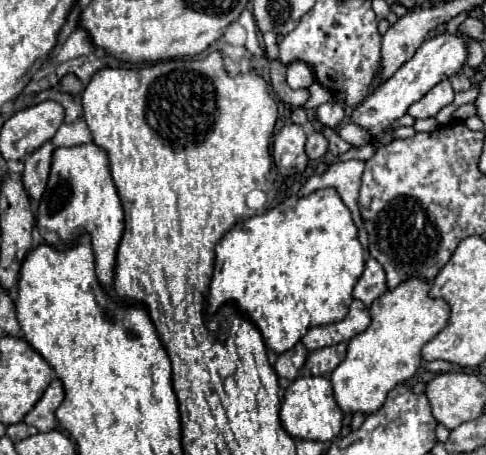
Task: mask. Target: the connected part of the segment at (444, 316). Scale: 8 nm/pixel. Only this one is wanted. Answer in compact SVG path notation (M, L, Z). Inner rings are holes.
M415 276L401 282L397 288L387 290L369 306L369 328L349 340L345 360L331 374L333 394L343 412L377 412L387 398L387 392L417 372L423 344L445 328L451 314L449 302L431 298L429 288L431 282Z

